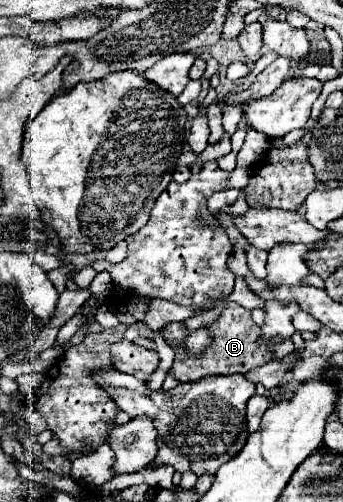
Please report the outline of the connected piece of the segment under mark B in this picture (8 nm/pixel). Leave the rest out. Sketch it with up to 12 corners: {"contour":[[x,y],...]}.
{"contour":[[229,303],[201,357],[175,357],[177,381],[247,373],[271,353],[251,311]]}

